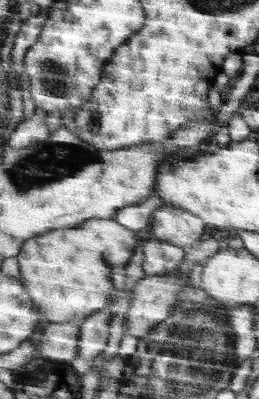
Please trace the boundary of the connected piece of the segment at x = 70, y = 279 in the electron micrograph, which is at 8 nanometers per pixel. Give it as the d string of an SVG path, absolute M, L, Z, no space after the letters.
M96 218L77 225L75 228L55 229L34 236L32 241L27 241L17 259L21 265L24 285L34 297L44 319L48 319L48 323L76 322L82 325L86 319L95 313L102 312L110 303L110 297L116 291L114 279L112 279L112 268L130 263L130 259L134 257L141 243L141 239L133 229L122 225L115 218L109 220Z

